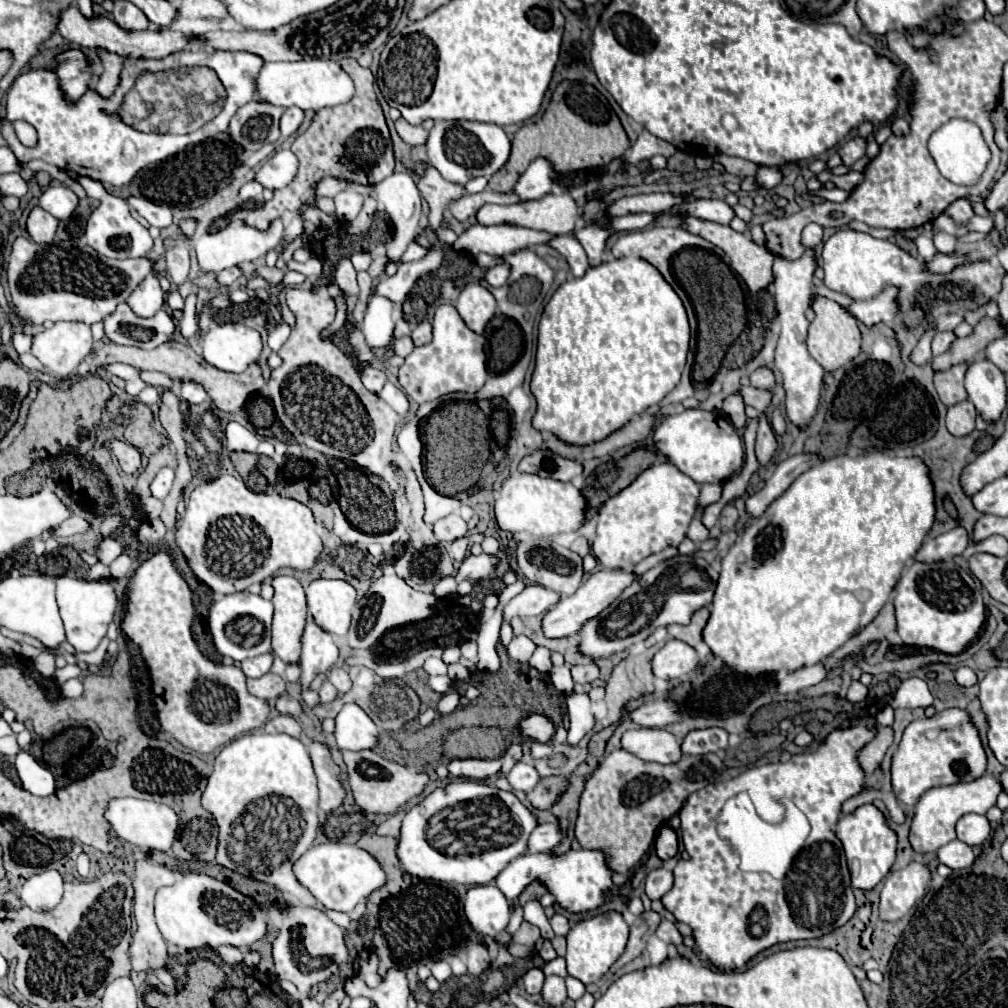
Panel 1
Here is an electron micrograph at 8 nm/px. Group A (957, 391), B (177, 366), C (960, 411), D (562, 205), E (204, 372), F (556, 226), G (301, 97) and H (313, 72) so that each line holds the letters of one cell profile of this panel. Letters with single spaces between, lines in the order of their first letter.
A
B E
C
D F
G H

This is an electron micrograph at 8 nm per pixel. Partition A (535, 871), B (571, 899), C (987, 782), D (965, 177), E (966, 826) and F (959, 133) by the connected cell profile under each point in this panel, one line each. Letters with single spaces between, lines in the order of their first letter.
A B
C
D F
E

